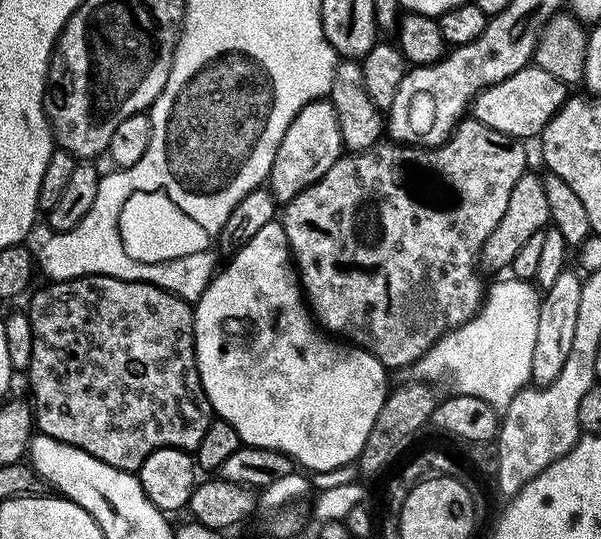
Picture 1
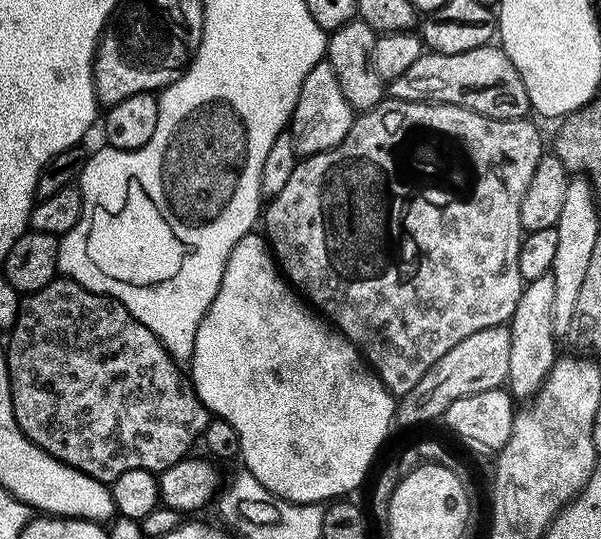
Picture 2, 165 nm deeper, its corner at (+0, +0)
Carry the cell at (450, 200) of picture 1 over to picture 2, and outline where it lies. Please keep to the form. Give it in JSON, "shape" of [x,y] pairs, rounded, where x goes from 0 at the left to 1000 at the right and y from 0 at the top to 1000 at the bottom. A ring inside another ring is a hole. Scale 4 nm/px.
{"shape":[[[641,184],[639,191],[631,193],[622,204],[597,210],[592,224],[586,230],[582,249],[576,249],[572,262],[556,278],[549,278],[542,286],[501,295],[499,304],[489,315],[489,325],[483,328],[483,338],[471,349],[469,360],[463,360],[463,367],[451,373],[438,395],[436,423],[438,416],[441,423],[438,429],[443,432],[443,443],[474,514],[504,544],[511,562],[522,568],[527,581],[537,583],[557,603],[572,629],[581,631],[591,646],[599,647],[601,660],[616,677],[619,688],[632,699],[637,712],[646,718],[646,725],[661,738],[682,731],[682,724],[689,724],[689,716],[696,716],[696,709],[702,709],[702,701],[709,701],[709,694],[720,679],[735,672],[735,664],[742,664],[742,657],[749,657],[749,649],[755,649],[755,642],[762,642],[762,635],[775,635],[775,627],[782,627],[787,620],[802,620],[802,612],[835,609],[852,599],[855,583],[862,575],[862,560],[869,560],[869,545],[875,532],[869,516],[869,501],[862,501],[862,471],[869,471],[875,436],[869,412],[869,367],[875,367],[875,353],[882,353],[882,336],[889,330],[889,315],[895,315],[895,301],[902,301],[902,293],[908,288],[905,260],[899,254],[897,241],[882,224],[884,221],[879,219],[870,223],[817,223],[802,212],[789,212],[782,204],[747,193],[679,193],[674,186]]]}

